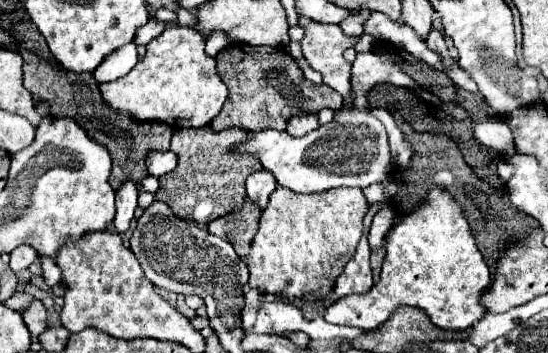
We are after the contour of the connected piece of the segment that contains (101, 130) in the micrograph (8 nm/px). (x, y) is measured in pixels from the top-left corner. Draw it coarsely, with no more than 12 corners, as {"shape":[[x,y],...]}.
{"shape":[[23,55],[23,85],[113,159],[109,185],[141,183],[173,129],[105,109],[91,73]]}

